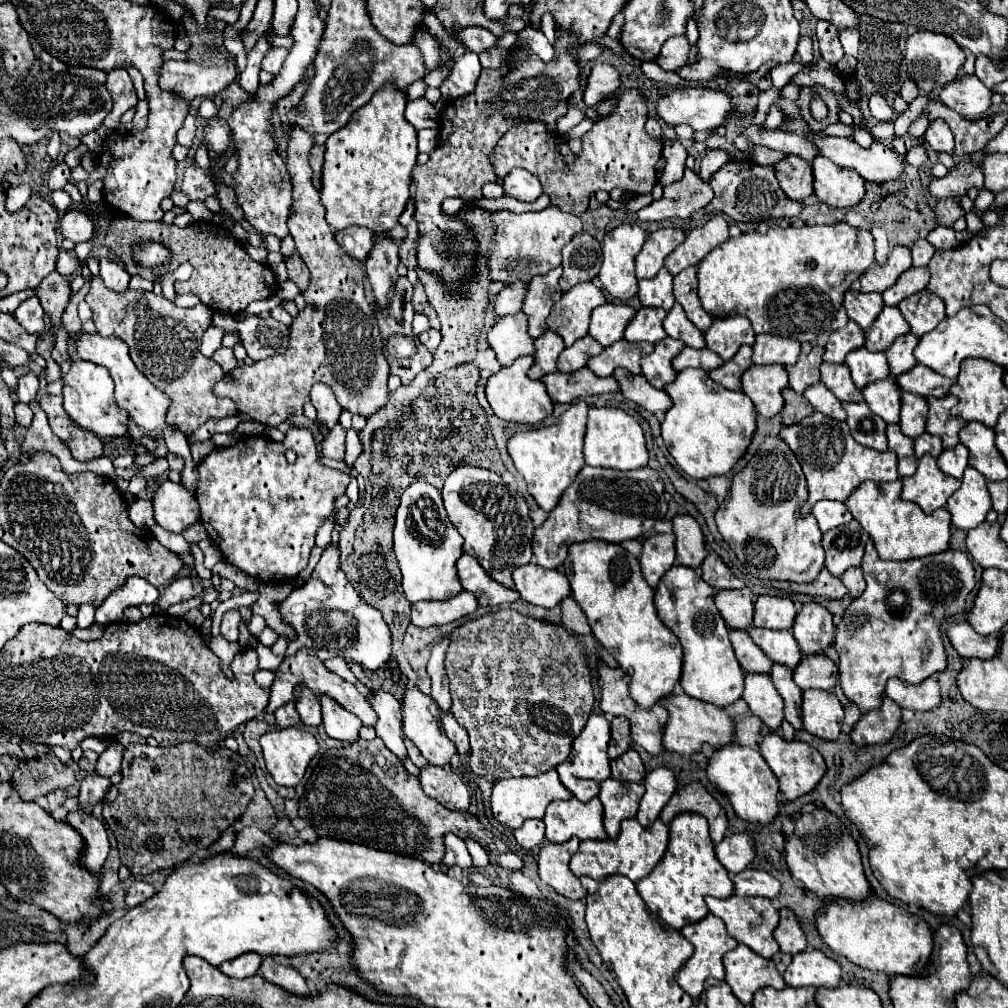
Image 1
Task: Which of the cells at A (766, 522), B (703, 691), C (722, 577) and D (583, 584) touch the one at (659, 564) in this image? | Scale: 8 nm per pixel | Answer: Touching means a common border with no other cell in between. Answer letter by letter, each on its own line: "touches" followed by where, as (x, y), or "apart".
A: apart
B: touches (662, 575)
C: apart
D: touches (642, 574)

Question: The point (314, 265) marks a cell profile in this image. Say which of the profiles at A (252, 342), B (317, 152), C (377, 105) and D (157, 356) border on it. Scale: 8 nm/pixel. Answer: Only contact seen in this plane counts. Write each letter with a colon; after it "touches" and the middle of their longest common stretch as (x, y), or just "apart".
A: touches (277, 353)
B: touches (311, 169)
C: touches (325, 211)
D: touches (224, 397)

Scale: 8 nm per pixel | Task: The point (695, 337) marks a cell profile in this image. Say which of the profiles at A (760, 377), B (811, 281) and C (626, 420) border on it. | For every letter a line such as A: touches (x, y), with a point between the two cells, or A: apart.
A: apart
B: apart
C: apart

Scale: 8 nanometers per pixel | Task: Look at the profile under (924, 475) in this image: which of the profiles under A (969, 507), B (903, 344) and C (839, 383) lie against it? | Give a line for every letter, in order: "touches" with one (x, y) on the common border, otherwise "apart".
A: touches (952, 493)
B: apart
C: apart

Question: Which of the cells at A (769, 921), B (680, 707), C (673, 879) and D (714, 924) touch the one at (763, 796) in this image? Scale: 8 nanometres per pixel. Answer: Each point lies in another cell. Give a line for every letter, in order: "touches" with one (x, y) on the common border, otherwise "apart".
A: apart
B: touches (724, 745)
C: apart
D: apart

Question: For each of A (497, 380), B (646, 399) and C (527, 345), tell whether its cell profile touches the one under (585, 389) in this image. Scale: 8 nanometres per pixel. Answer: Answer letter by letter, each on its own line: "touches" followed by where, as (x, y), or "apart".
A: touches (546, 391)
B: touches (616, 381)
C: apart

